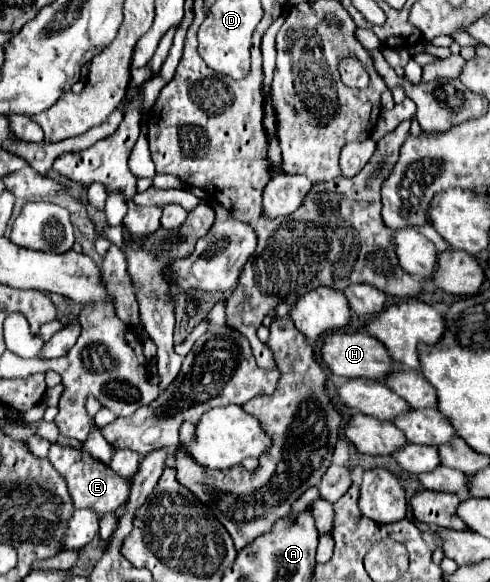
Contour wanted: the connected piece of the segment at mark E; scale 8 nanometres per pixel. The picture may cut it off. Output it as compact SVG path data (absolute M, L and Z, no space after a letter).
M52 444L50 452L48 452L48 460L60 472L60 476L66 480L66 486L68 486L68 492L72 496L72 504L74 504L76 510L90 508L90 510L96 512L98 518L102 518L104 514L114 512L120 504L126 502L126 498L128 498L128 480L118 476L116 472L112 472L100 460L94 460L86 450L82 450L82 448L76 450L76 448L70 448L70 446Z

